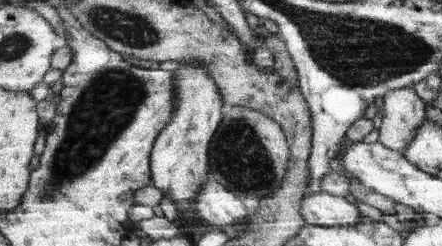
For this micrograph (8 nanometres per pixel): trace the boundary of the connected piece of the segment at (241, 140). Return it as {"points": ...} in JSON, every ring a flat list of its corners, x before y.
{"points":[[226,104,223,122,210,151,211,176,235,193,249,193,260,199,281,189,292,159,288,137,279,122,268,114,242,105]]}

